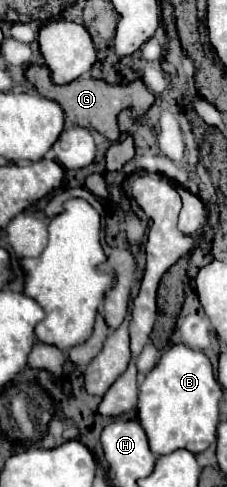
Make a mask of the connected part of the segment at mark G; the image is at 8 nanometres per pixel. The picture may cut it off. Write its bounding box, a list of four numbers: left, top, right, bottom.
[27,65,153,141]

